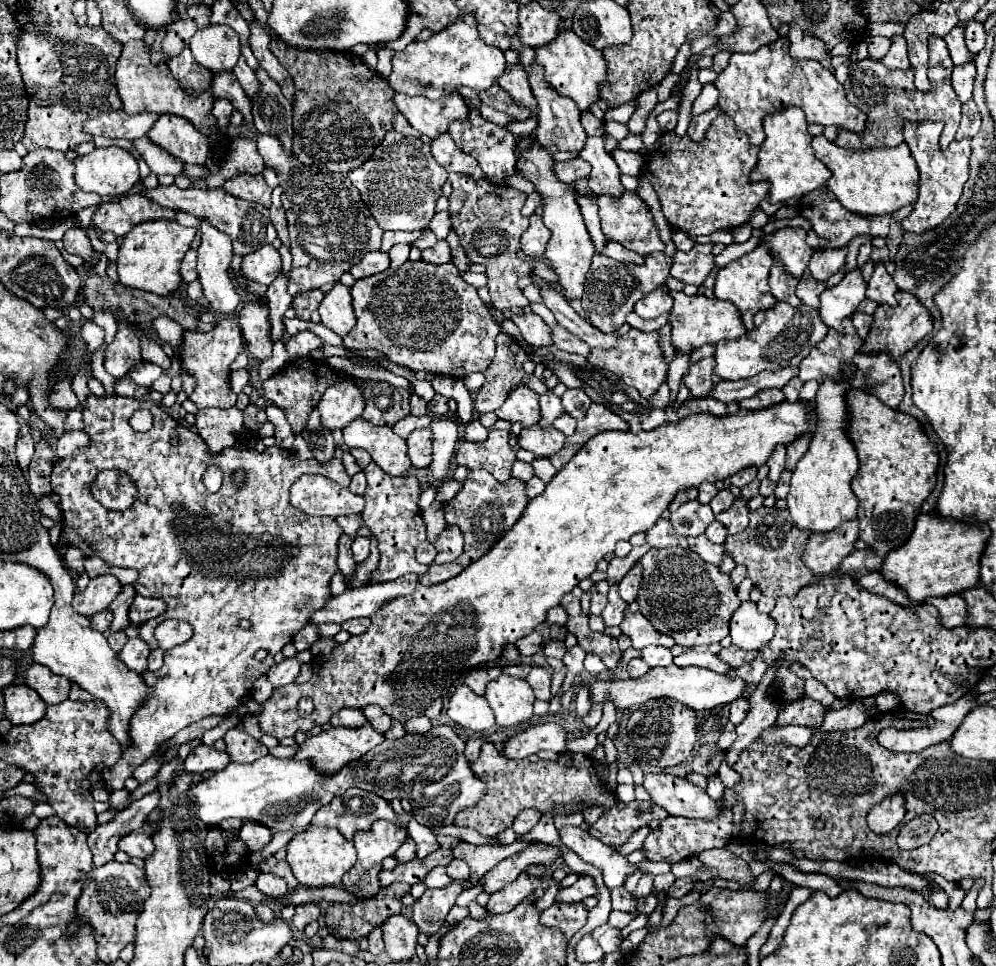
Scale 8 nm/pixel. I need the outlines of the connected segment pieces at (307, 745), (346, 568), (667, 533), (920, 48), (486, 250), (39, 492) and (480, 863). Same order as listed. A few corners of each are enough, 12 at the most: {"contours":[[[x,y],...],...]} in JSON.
{"contours":[[[371,724],[309,736],[293,758],[321,776],[383,742]],[[341,534],[337,566],[345,574],[345,582],[355,570],[351,542]],[[659,518],[647,532],[653,548],[687,546],[669,520]],[[921,10],[905,26],[917,90],[929,90],[929,36],[957,24],[949,12]],[[449,174],[449,214],[497,310],[527,308],[517,286],[525,194]],[[47,440],[35,444],[27,480],[41,498],[51,492],[53,450]],[[516,839],[507,846],[473,846],[459,842],[453,856],[469,864],[477,880],[503,858],[537,842]]]}

